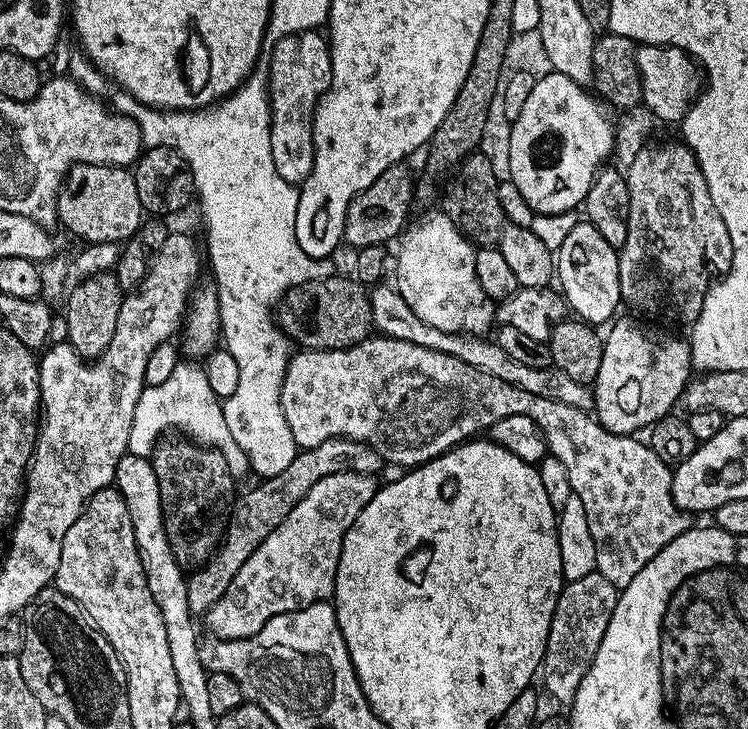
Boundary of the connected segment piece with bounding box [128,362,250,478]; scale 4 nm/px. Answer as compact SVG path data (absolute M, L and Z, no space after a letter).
M179 362L166 381L159 383L158 386L144 387L138 398L138 406L134 406L134 422L130 426L128 452L133 456L151 457L152 451L161 443L162 437L175 433L172 432L175 428L185 432L188 435L185 437L189 441L220 453L233 477L249 475L248 456L230 435L230 430L226 427L222 400L210 388L207 375L199 363Z

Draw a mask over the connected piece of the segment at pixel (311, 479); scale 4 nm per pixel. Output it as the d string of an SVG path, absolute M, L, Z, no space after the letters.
M343 436L322 442L322 446L297 451L294 462L290 462L282 474L274 474L274 478L269 480L260 480L257 488L250 489L245 496L237 495L226 517L224 535L216 551L205 564L199 565L187 577L189 610L193 614L207 614L214 602L226 594L226 586L234 582L234 574L242 570L246 558L250 558L250 554L254 554L254 550L258 550L258 546L262 546L268 535L282 523L286 514L290 514L290 510L294 510L294 506L306 498L314 482L322 482L322 478L330 478L330 474L345 470L376 474L385 464L384 459L370 445Z

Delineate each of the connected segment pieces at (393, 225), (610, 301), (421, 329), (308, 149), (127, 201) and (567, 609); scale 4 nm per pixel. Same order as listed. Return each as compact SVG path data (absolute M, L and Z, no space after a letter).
M398 163L390 166L390 170L382 170L382 174L378 174L378 178L374 178L374 182L350 202L346 210L343 243L349 244L352 250L387 245L387 240L395 241L405 231L404 219L408 216L412 196L414 200L414 188L412 192L412 176L404 167L403 163Z
M577 222L574 230L566 234L566 242L562 242L555 253L554 272L558 284L560 280L559 291L567 300L569 309L585 324L607 325L617 315L616 307L619 309L622 304L619 261L617 248L610 246L610 242L606 242L606 238L602 238L602 234L598 234L598 230L594 230L594 226L587 222Z
M395 287L371 289L368 297L372 327L381 336L388 336L392 340L402 342L414 342L414 346L426 346L426 350L438 350L442 354L450 354L466 366L474 366L474 370L482 370L482 374L494 374L494 378L502 378L502 382L510 382L510 386L518 386L518 390L530 390L530 394L538 394L538 398L550 398L554 402L566 402L566 406L574 406L578 410L591 413L594 408L594 392L591 387L582 382L574 382L562 370L554 367L538 369L537 367L525 366L516 359L510 358L496 344L495 339L483 338L481 335L468 335L466 333L446 333L444 330L434 329L422 322L410 306L406 306L406 298L396 291Z
M313 30L310 32L294 32L290 36L284 36L277 44L271 45L272 61L268 64L266 75L268 78L268 101L270 102L270 154L274 158L274 170L278 170L278 174L282 178L286 178L286 182L290 182L294 186L303 184L308 176L308 171L312 168L312 110L317 99L328 91L332 85L332 67L330 66L330 58L328 57L328 42L327 39L319 31Z
M75 164L65 176L56 196L57 221L88 244L128 241L139 230L144 215L132 172L114 168L111 164Z
M594 571L577 581L567 581L560 597L555 600L542 677L545 690L554 699L561 700L564 706L571 705L574 694L578 694L578 686L582 686L582 678L586 678L594 654L598 654L598 646L602 646L602 634L606 634L606 626L610 626L610 614L614 614L617 595L618 590L610 586L610 581Z

